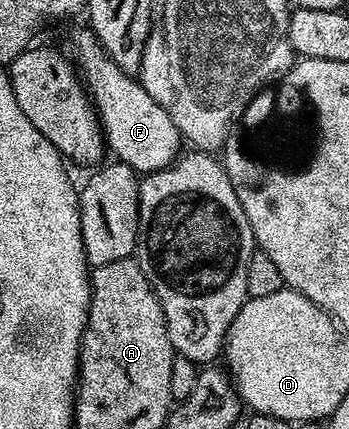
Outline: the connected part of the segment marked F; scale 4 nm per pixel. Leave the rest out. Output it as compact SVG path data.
M83 28L74 38L73 61L84 79L90 101L98 112L102 123L102 133L109 153L115 159L131 166L139 175L154 174L170 166L179 157L184 146L182 133L172 124L172 116L148 96L141 81L133 74L125 74L108 56L108 52L98 42L93 30Z

